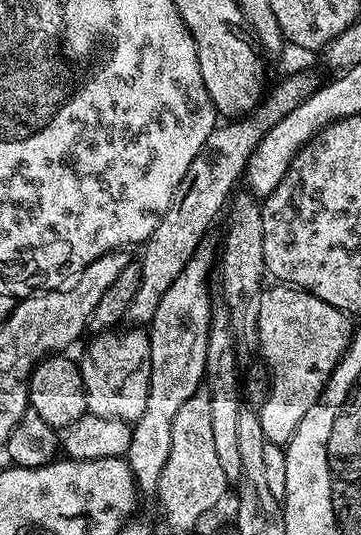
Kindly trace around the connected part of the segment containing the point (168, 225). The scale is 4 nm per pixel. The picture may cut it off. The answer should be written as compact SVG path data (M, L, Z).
M251 113L235 120L234 125L224 125L224 123L215 126L212 133L209 134L208 141L205 142L204 149L196 156L195 160L188 167L184 179L178 186L177 192L173 197L173 203L169 207L161 219L160 225L153 230L146 242L143 244L144 253L140 258L139 267L141 269L140 287L136 296L132 299L132 303L126 310L126 319L134 322L138 327L147 326L152 317L155 316L156 308L160 303L160 297L168 291L172 281L180 275L184 269L184 265L188 263L197 250L201 248L201 243L206 231L225 205L234 185L239 183L245 174L247 162L250 160L251 153L255 151L256 145L260 143L260 139L268 133L268 127L260 127L254 121Z

